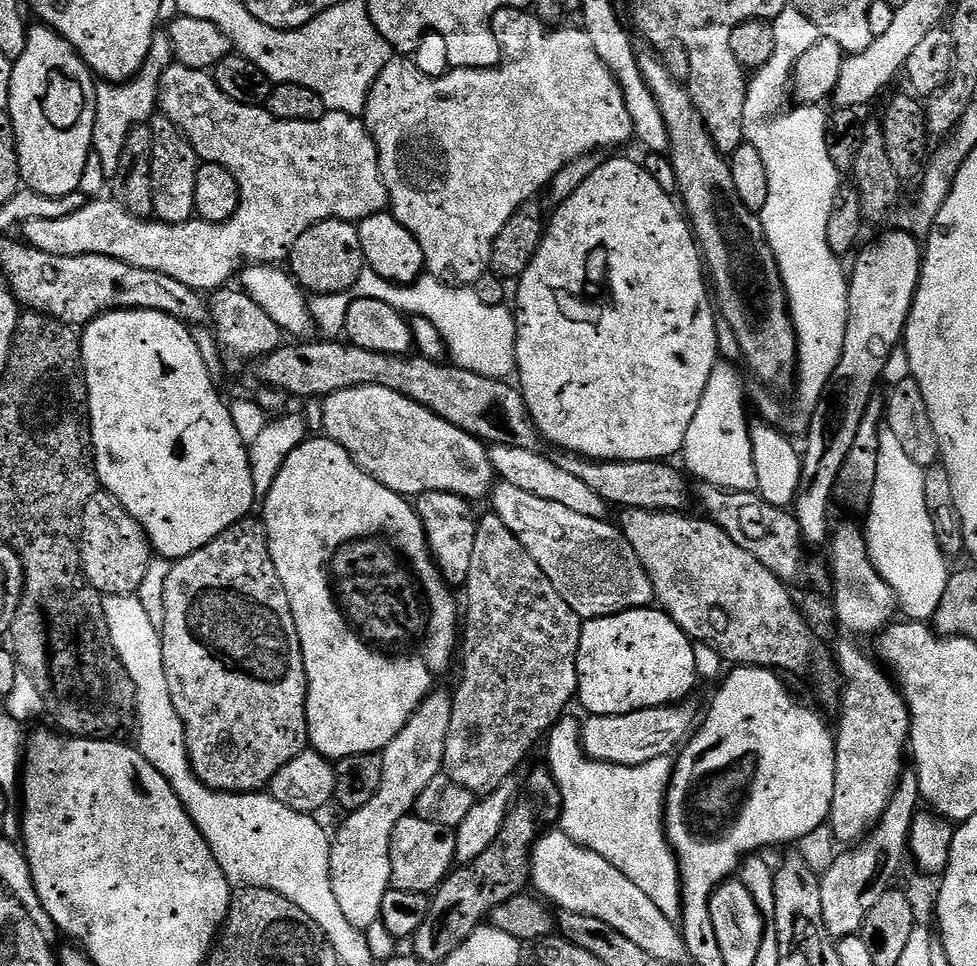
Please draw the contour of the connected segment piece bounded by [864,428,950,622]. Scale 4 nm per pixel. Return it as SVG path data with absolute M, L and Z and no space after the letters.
M887 428L882 430L880 438L876 482L866 516L868 520L864 522L864 529L868 557L871 558L872 564L880 569L883 580L894 590L903 615L905 612L908 615L905 617L912 622L931 621L932 615L938 610L938 604L942 602L942 596L946 594L946 582L950 575L949 561L937 546L933 520L926 506L924 471L907 457L899 439Z

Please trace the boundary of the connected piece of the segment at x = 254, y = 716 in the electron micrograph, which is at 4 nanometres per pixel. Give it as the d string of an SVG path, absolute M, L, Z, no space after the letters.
M245 518L226 529L221 536L214 538L202 550L190 554L186 558L175 561L164 588L164 616L162 619L162 639L164 641L164 669L170 686L170 694L174 706L178 710L178 718L184 723L184 733L188 739L188 754L192 761L192 769L207 788L216 792L251 792L259 793L271 785L273 778L298 754L309 747L308 742L308 675L304 669L304 655L300 649L298 630L294 622L294 614L290 606L290 598L282 586L282 578L278 578L278 570L272 561L268 549L268 529L259 519Z

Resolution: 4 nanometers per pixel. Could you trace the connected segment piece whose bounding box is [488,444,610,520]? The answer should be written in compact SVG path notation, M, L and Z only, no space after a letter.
M493 444L488 448L488 457L497 477L503 483L518 486L518 490L526 490L526 494L534 494L546 502L558 502L558 506L566 506L566 510L574 510L574 514L586 514L586 518L595 520L605 519L604 511L609 511L610 505L602 498L598 498L598 494L594 494L594 490L590 490L586 482L573 478L547 455L530 450L518 450L514 446Z

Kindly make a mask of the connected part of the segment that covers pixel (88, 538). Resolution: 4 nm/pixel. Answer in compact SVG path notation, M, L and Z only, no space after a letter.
M98 490L86 502L80 531L80 561L84 576L104 596L130 596L139 593L154 559L148 535L139 522L109 492Z

